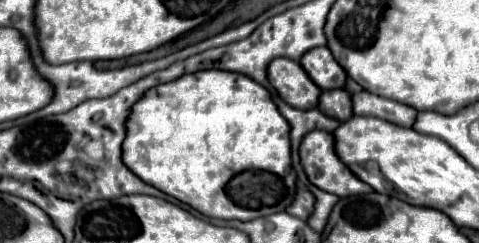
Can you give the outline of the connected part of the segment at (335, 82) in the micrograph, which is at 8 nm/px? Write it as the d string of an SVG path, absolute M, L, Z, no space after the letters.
M316 47L306 51L300 59L300 65L308 73L308 77L324 91L344 87L346 73L336 63L336 59L332 59L332 53L328 47Z

